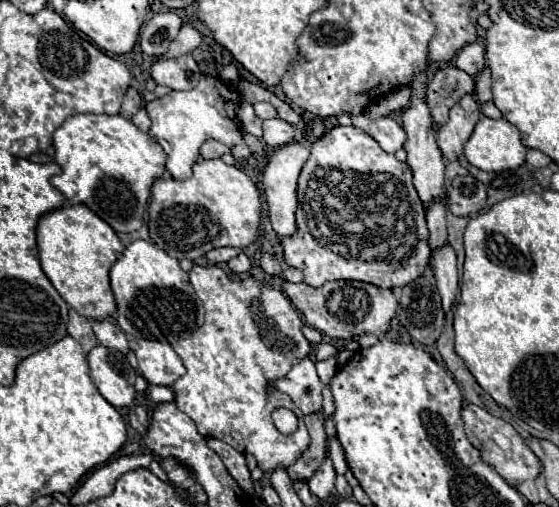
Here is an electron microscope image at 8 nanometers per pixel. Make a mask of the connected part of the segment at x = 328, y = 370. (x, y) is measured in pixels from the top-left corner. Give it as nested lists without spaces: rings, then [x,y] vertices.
[[[338,348],[332,359],[326,359],[326,361],[318,361],[318,363],[316,363],[316,369],[318,369],[318,377],[320,377],[320,381],[322,381],[324,385],[328,385],[330,377],[336,373],[336,359],[334,359],[334,357],[338,357],[341,353],[341,350],[343,350],[343,348]]]

